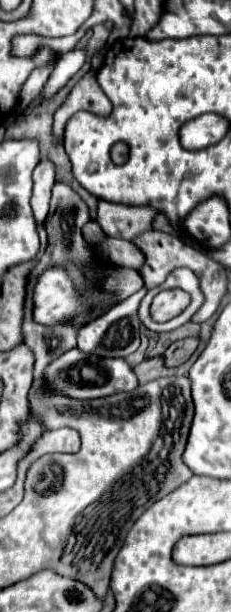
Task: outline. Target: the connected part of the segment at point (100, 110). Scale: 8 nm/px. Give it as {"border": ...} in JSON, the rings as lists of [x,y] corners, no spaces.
{"border":[[[88,71],[82,81],[74,85],[70,95],[66,97],[64,105],[54,113],[54,133],[62,139],[64,125],[66,121],[76,113],[76,111],[92,111],[98,115],[110,113],[110,101],[102,93],[98,81],[96,81],[96,71]]]}

